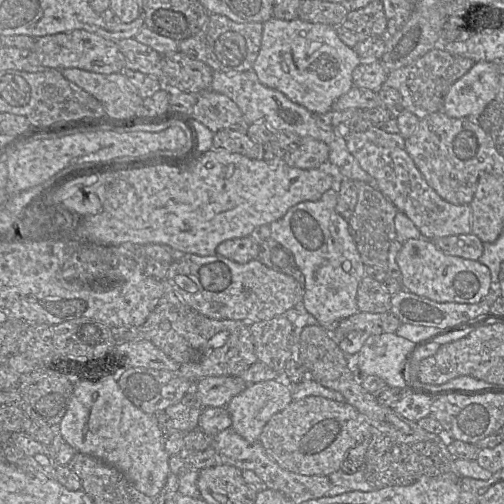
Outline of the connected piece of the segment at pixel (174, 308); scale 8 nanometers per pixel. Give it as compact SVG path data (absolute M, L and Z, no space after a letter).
M166 278L163 281L164 293L143 325L133 327L130 331L126 330L128 328L111 328L117 344L120 341L131 340L148 340L152 342L164 354L177 363L177 373L192 383L211 376L240 376L242 372L258 361L250 331L251 323L237 320L216 320L203 316L193 310L179 297L168 284Z

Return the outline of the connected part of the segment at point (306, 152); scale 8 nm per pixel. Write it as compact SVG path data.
M306 137L298 149L285 157L286 163L295 168L309 170L328 168L329 148L319 140Z

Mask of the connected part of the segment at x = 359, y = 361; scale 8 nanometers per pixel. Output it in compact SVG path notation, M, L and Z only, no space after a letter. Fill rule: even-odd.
M395 333L370 335L359 352L349 357L358 376L375 375L388 386L404 389L407 386L401 368L413 344Z

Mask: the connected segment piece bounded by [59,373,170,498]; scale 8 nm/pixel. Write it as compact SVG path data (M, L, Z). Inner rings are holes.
M98 375L95 379L80 378L70 397L67 411L60 424L60 434L76 452L93 456L119 470L141 493L156 498L170 474L169 458L156 414L147 414L137 408L123 393L117 377Z

